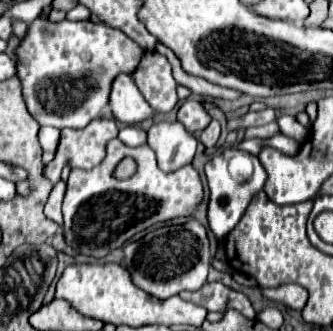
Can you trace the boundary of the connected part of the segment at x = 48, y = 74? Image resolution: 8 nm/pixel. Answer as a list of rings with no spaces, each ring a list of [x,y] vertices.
[[[38,17],[30,23],[28,35],[16,51],[26,107],[42,127],[86,127],[108,105],[112,79],[120,73],[136,71],[142,55],[144,49],[136,41],[102,23],[68,19],[50,23],[46,17]]]

